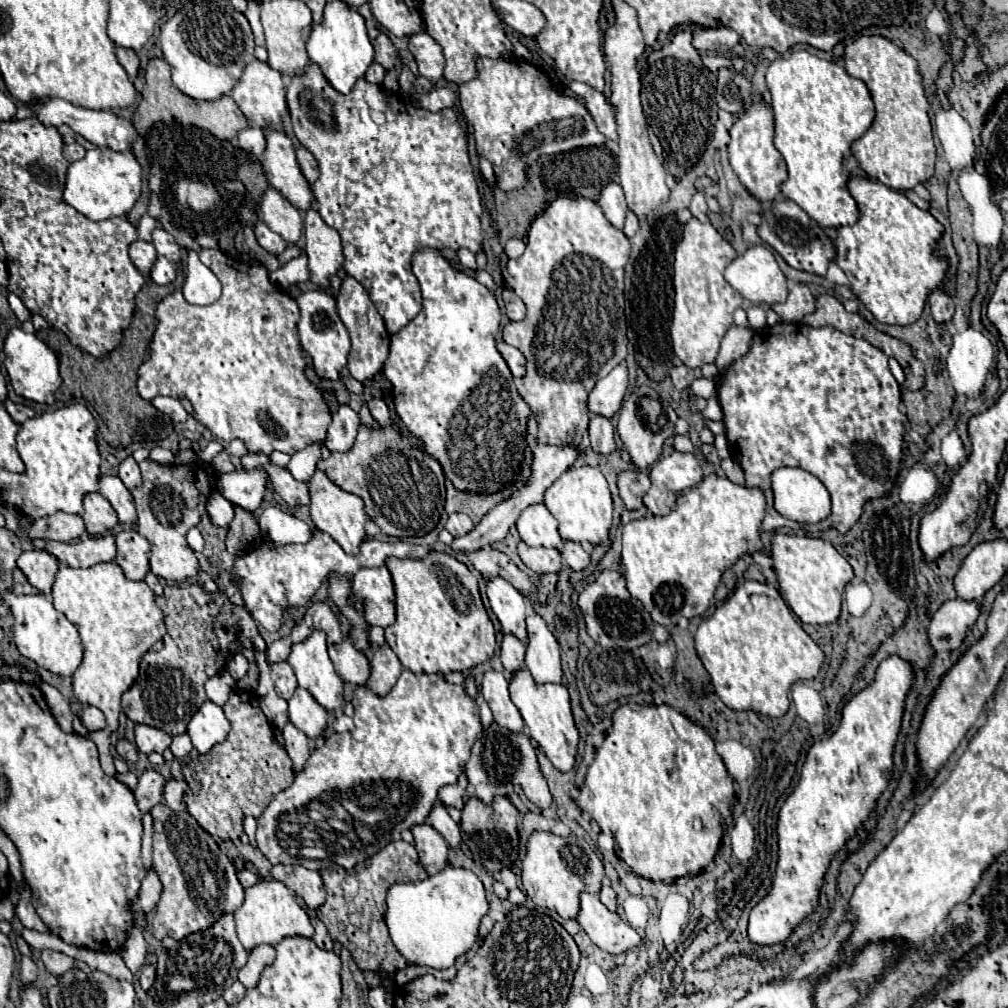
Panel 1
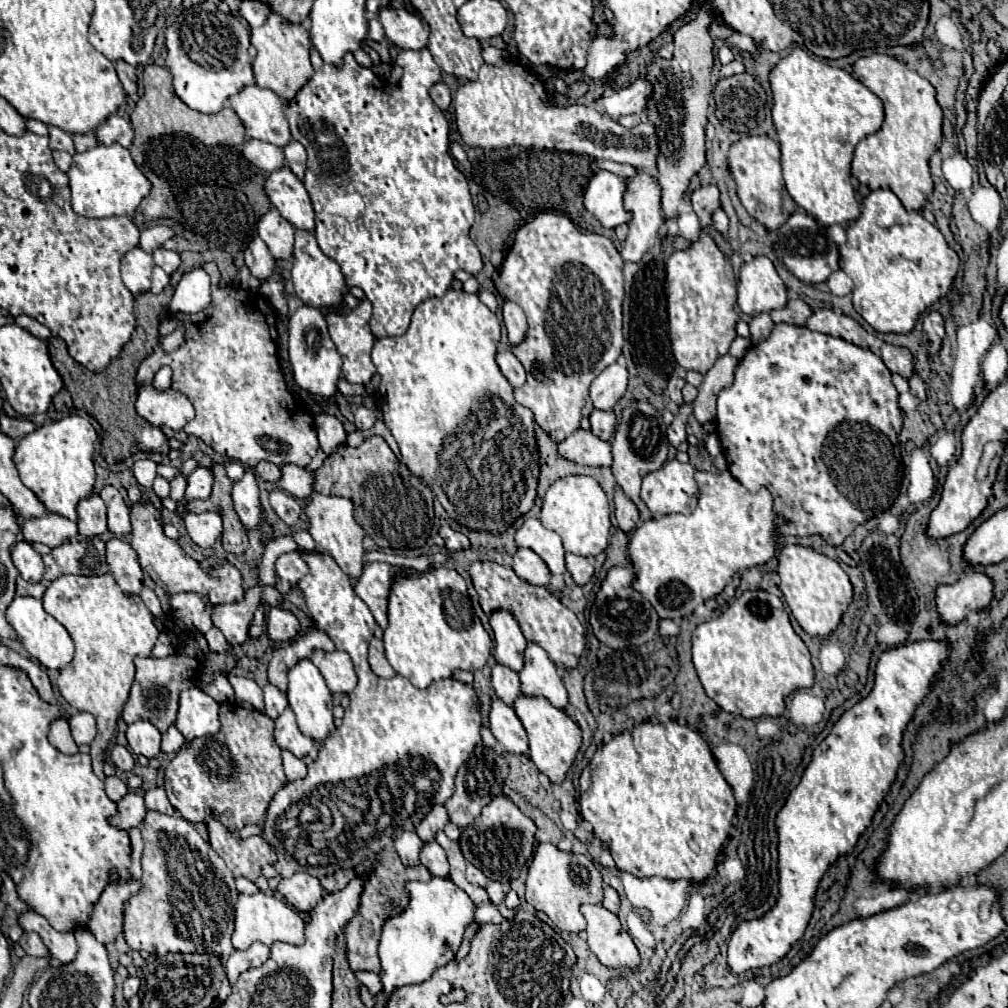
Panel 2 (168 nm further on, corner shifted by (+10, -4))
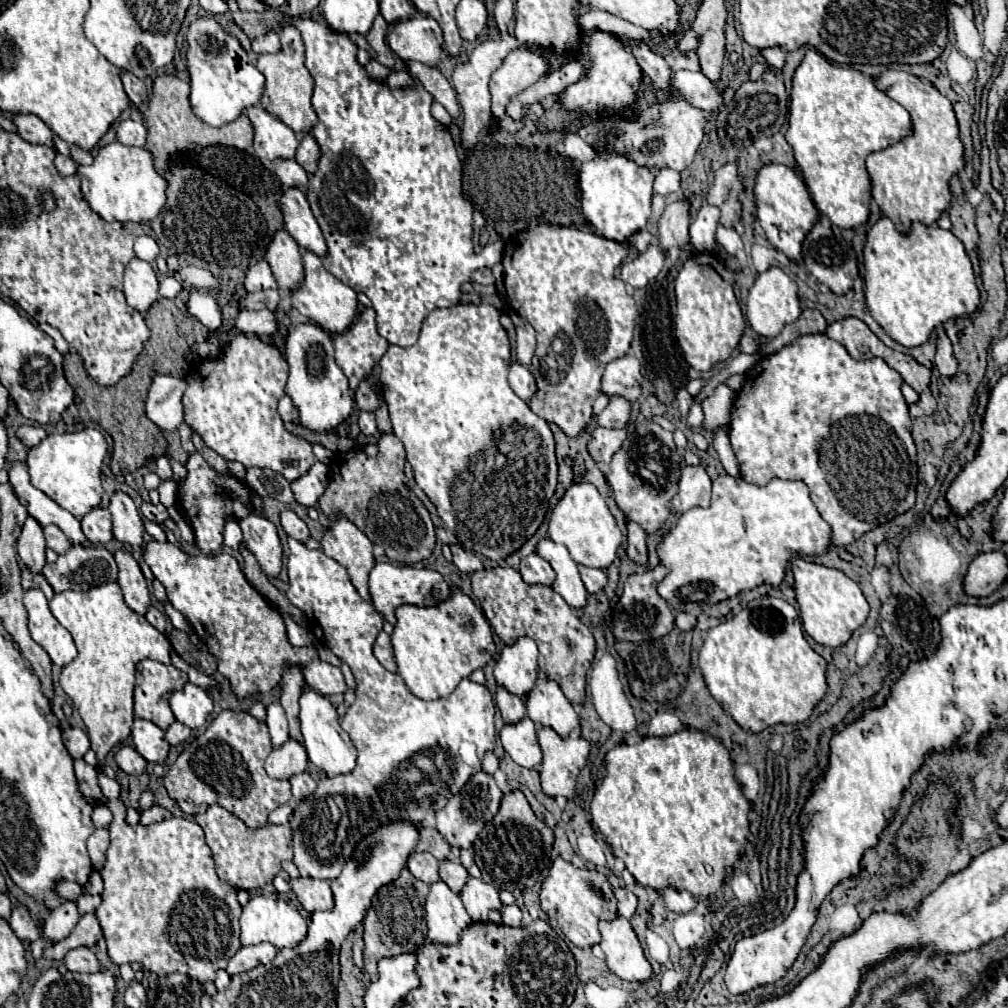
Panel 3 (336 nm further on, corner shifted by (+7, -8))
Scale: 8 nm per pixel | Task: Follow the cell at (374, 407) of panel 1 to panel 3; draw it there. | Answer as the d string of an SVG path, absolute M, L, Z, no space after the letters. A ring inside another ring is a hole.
M362 411L362 413L360 413L360 419L358 419L358 425L360 425L360 431L362 431L366 437L378 435L378 429L376 429L376 415L374 415L374 413Z

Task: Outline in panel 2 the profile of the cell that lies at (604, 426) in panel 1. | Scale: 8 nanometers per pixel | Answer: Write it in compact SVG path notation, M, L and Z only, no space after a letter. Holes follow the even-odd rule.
M593 409L591 413L591 431L595 431L595 435L599 435L601 439L611 439L613 437L613 429L615 429L617 417L613 411L601 411L601 409Z

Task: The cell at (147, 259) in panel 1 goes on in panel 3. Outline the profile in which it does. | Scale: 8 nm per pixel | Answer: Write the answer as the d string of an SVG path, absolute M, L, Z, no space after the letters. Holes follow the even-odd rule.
M134 257L124 271L124 295L128 305L146 313L158 299L158 279L150 263Z

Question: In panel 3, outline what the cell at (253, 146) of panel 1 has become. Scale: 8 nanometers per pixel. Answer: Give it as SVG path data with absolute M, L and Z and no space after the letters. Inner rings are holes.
M272 159L270 167L284 187L306 187L308 183L306 171L294 159Z

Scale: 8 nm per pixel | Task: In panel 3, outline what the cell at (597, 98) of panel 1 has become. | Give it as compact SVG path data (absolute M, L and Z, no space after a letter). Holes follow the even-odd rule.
M674 71L668 91L672 97L686 99L688 103L694 103L694 107L702 107L706 111L714 111L722 103L722 95L716 91L716 83L710 83L702 73Z

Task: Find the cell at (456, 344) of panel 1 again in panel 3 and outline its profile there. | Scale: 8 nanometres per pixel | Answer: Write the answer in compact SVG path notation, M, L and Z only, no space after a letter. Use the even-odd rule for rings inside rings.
M456 303L454 307L448 307L448 309L434 309L424 319L420 337L412 347L390 345L388 351L384 353L384 357L380 359L380 369L382 369L380 383L382 383L384 401L390 411L394 435L404 443L406 457L414 469L414 479L416 479L418 487L424 489L424 493L430 497L430 501L438 509L440 519L446 523L446 527L450 527L454 531L454 535L458 537L460 545L466 551L482 553L484 557L490 557L494 561L502 561L504 557L508 557L510 553L520 549L526 543L526 539L536 533L536 529L540 527L540 523L548 511L548 499L552 497L552 493L556 489L556 475L558 475L558 465L556 465L556 457L554 457L554 437L552 437L548 423L542 417L534 415L530 411L530 407L508 385L506 377L508 377L508 367L510 367L510 341L508 341L506 329L500 325L498 317L500 317L500 311L496 307L484 305L484 303L478 303L478 305L476 303Z

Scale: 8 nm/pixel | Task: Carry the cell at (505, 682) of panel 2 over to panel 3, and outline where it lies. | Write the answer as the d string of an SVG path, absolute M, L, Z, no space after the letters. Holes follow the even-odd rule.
M498 685L498 691L496 691L496 705L502 713L504 723L516 723L526 715L524 699L518 695L510 695L510 691L506 691L506 687L502 685Z

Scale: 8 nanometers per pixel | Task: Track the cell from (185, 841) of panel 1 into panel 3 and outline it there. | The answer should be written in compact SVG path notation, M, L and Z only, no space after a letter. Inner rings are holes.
M120 798L106 801L106 805L114 815L110 825L112 845L106 853L102 905L96 909L96 917L102 925L112 963L142 963L158 975L180 971L200 983L214 981L216 971L226 969L228 961L242 947L238 941L242 907L236 899L236 889L216 875L212 851L204 841L202 827L186 817L164 819L148 827L140 823L130 825L126 823L126 808Z

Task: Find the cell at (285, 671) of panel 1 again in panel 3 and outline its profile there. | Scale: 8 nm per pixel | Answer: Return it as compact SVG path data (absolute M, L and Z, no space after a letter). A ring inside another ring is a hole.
M270 703L266 705L268 717L266 717L266 725L270 729L270 737L272 737L272 745L280 747L282 743L286 743L288 739L288 721L286 721L286 713L282 709L280 703Z

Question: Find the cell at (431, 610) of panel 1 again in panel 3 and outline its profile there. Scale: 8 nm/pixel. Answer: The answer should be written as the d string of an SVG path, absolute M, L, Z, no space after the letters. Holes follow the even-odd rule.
M452 587L450 599L434 607L402 605L396 609L396 619L392 647L398 673L408 689L420 699L440 699L450 695L460 679L482 669L496 651L486 617L460 587Z

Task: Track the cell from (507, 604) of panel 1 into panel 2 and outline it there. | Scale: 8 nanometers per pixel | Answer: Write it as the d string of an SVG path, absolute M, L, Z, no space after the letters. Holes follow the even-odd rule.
M495 611L495 615L491 615L489 619L495 635L497 663L519 673L523 669L523 653L527 647L527 639L523 637L513 615L507 615L507 611Z

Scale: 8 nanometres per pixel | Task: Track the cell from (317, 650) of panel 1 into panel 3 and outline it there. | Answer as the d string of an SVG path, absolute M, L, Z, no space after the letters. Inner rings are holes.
M304 685L300 693L300 721L302 721L302 737L304 737L304 747L308 751L308 759L320 771L334 777L338 773L350 773L354 769L356 749L348 733L340 727L334 705L328 701L328 697L314 691L310 685Z

